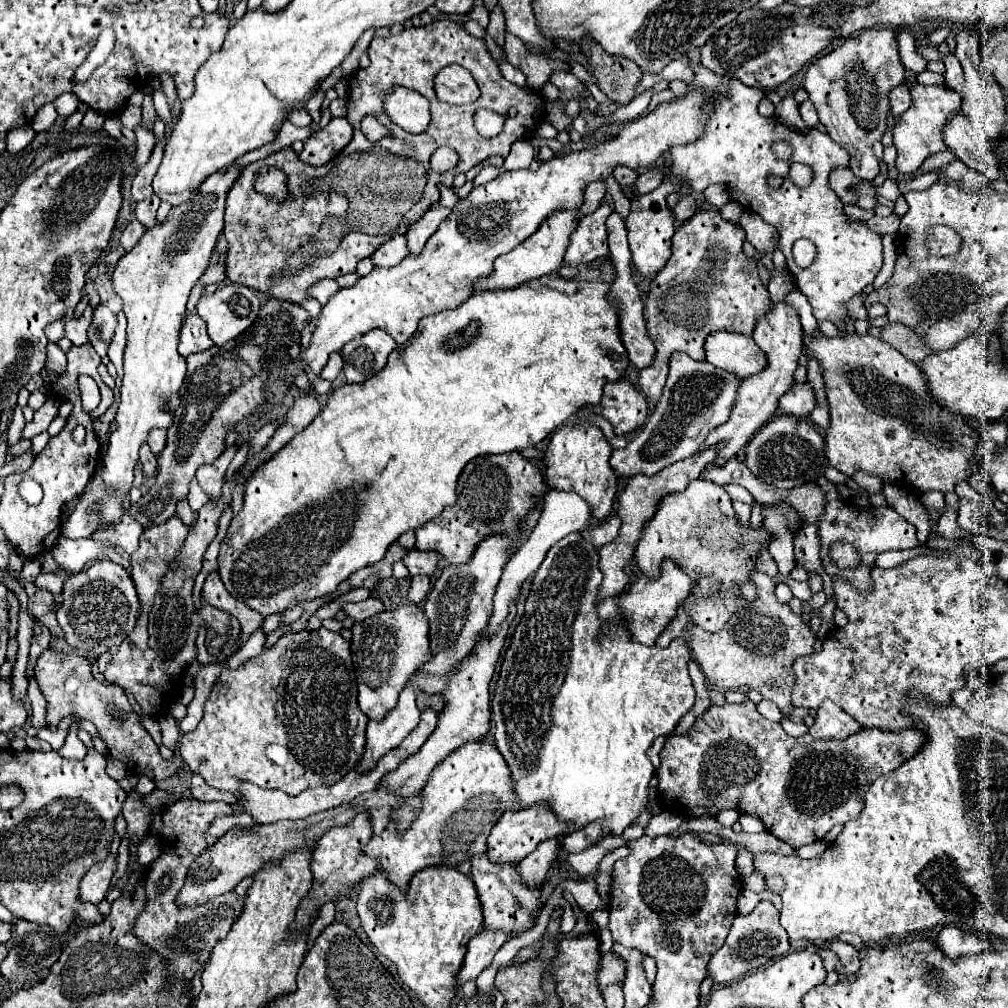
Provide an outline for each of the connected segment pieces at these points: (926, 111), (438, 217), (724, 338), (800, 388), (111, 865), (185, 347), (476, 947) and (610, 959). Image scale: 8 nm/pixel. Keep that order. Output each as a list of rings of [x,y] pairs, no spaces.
[[[914,84],[912,88],[912,106],[900,116],[894,134],[894,146],[898,150],[896,158],[896,170],[900,174],[912,174],[916,172],[922,162],[940,150],[944,150],[944,142],[940,140],[942,126],[946,124],[948,116],[960,108],[960,96],[950,90],[948,86],[922,86]]]
[[[434,204],[416,224],[412,224],[412,228],[406,232],[406,240],[408,240],[408,248],[412,254],[420,254],[426,240],[438,230],[440,222],[444,222],[448,218],[452,210],[442,206],[442,204]]]
[[[720,330],[708,336],[704,348],[706,348],[706,360],[710,364],[734,372],[740,378],[758,374],[768,364],[766,354],[756,346],[752,336]]]
[[[794,384],[778,402],[778,408],[782,414],[788,416],[806,416],[814,410],[816,400],[814,392],[808,388],[808,384]]]
[[[110,854],[106,860],[94,864],[80,882],[80,900],[98,904],[108,892],[108,884],[114,870],[116,870],[116,854]]]
[[[190,314],[180,330],[178,352],[186,358],[194,352],[202,352],[202,350],[208,350],[212,346],[214,346],[214,342],[210,340],[210,336],[206,332],[206,324],[196,314]]]
[[[482,932],[482,934],[476,934],[474,938],[470,938],[466,958],[456,976],[456,988],[462,986],[464,982],[476,980],[478,974],[492,964],[494,954],[506,940],[508,940],[508,936],[504,936],[502,932]]]
[[[606,952],[602,954],[602,970],[598,976],[598,986],[600,990],[604,990],[608,984],[624,980],[624,960],[620,960],[620,956]]]

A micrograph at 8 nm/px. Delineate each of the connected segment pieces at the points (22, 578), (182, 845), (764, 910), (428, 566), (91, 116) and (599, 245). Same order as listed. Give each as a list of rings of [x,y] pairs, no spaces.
[[[26,560],[24,562],[24,566],[22,566],[22,570],[20,570],[20,574],[18,574],[18,584],[26,584],[26,582],[32,582],[38,574],[40,574],[40,562],[38,560]]]
[[[180,798],[176,800],[168,812],[163,814],[163,828],[160,838],[163,838],[162,844],[165,848],[176,848],[176,850],[170,850],[170,854],[178,854],[182,856],[182,864],[186,866],[186,860],[194,860],[200,852],[204,852],[208,848],[206,840],[204,840],[204,832],[208,830],[210,822],[216,818],[216,816],[222,816],[222,814],[234,814],[232,806],[226,804],[226,802],[202,802],[202,800],[196,800],[196,798]]]
[[[760,900],[758,906],[750,914],[746,914],[746,916],[738,914],[734,918],[724,946],[708,962],[708,976],[714,980],[714,984],[724,986],[724,984],[730,984],[730,982],[746,976],[748,972],[752,972],[756,968],[762,968],[778,958],[786,956],[788,950],[790,950],[788,934],[784,932],[784,928],[780,928],[778,910],[774,908],[772,902]]]
[[[410,550],[402,562],[404,566],[408,568],[410,576],[418,576],[418,574],[426,574],[426,576],[432,576],[434,570],[436,570],[436,564],[438,564],[440,556],[436,556],[434,552],[422,552],[422,550]]]
[[[88,108],[81,122],[84,129],[89,132],[101,130],[106,120],[106,116],[91,108]]]
[[[600,204],[596,212],[584,216],[570,236],[570,246],[566,250],[566,264],[588,264],[596,258],[608,256],[608,242],[604,234],[604,222],[614,212],[610,204]]]

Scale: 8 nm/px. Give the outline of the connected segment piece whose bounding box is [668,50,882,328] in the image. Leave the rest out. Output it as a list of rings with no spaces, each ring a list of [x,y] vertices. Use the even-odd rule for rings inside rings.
[[[690,50],[686,54],[686,60],[688,60],[690,68],[694,70],[694,80],[688,82],[688,88],[690,90],[700,90],[702,94],[710,94],[714,100],[710,102],[708,120],[704,124],[702,136],[698,136],[694,142],[688,142],[684,146],[672,146],[670,148],[670,156],[668,156],[670,176],[676,178],[678,182],[686,184],[694,192],[704,192],[712,184],[722,184],[722,186],[728,188],[732,200],[742,204],[746,210],[760,214],[764,222],[774,224],[774,226],[778,224],[776,228],[780,232],[780,248],[786,256],[786,266],[792,272],[792,276],[796,278],[798,290],[808,298],[808,302],[814,310],[814,316],[818,320],[834,322],[840,328],[844,328],[848,320],[854,322],[856,318],[850,314],[846,304],[854,296],[860,296],[864,292],[864,288],[874,282],[878,270],[882,268],[882,236],[872,232],[864,224],[848,224],[846,214],[842,210],[844,204],[840,204],[840,198],[832,192],[832,188],[828,184],[828,176],[830,176],[832,170],[848,168],[848,164],[850,164],[848,150],[842,148],[840,144],[836,144],[828,134],[824,134],[816,128],[802,134],[802,132],[794,132],[788,126],[780,124],[776,118],[762,118],[758,114],[758,102],[764,96],[764,92],[760,88],[748,88],[748,86],[740,84],[740,80],[730,80],[730,78],[714,74],[712,70],[708,70],[700,64],[696,50]],[[778,140],[784,140],[792,146],[792,160],[778,160],[776,158],[772,146]],[[792,162],[804,162],[804,164],[814,168],[814,178],[812,178],[812,184],[808,188],[798,188],[788,180],[788,168],[790,168]],[[768,176],[784,178],[782,186],[780,188],[770,188]],[[798,238],[808,238],[816,244],[816,260],[808,268],[796,266],[796,262],[792,258],[792,244]]]

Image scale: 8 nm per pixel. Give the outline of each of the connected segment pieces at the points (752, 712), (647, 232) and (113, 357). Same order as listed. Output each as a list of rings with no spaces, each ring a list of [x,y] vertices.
[[[746,700],[742,704],[724,704],[724,706],[710,706],[702,716],[696,718],[694,726],[690,728],[690,732],[686,736],[670,736],[660,752],[660,768],[656,770],[656,776],[658,776],[658,800],[662,802],[662,806],[666,810],[674,810],[676,814],[684,814],[684,816],[710,816],[710,818],[716,818],[720,810],[724,808],[734,808],[738,810],[740,814],[754,814],[758,816],[766,830],[772,832],[776,838],[784,840],[786,844],[790,844],[792,848],[800,848],[804,844],[812,844],[816,840],[822,840],[832,826],[836,824],[846,824],[850,820],[856,820],[860,816],[860,810],[864,810],[864,796],[866,796],[866,790],[872,786],[872,782],[882,776],[882,774],[888,774],[890,770],[898,768],[904,760],[908,760],[908,756],[912,756],[912,752],[916,752],[916,748],[920,748],[920,740],[924,740],[924,736],[920,736],[918,732],[912,732],[910,730],[902,730],[902,732],[884,732],[884,730],[878,730],[878,728],[864,728],[860,730],[856,736],[848,736],[846,740],[814,740],[810,734],[804,734],[804,736],[788,736],[784,732],[784,728],[778,724],[778,722],[770,722],[766,720],[754,702]]]
[[[666,180],[654,192],[644,194],[638,200],[632,200],[632,208],[630,208],[630,214],[626,218],[628,244],[630,244],[634,268],[638,270],[640,276],[652,278],[668,262],[670,240],[676,232],[676,220],[674,220],[674,214],[670,212],[670,208],[666,206],[666,196],[672,192],[680,192],[680,190],[682,190],[680,184],[672,184],[672,180]]]
[[[118,312],[118,328],[116,328],[112,344],[108,348],[108,358],[116,366],[118,376],[122,376],[122,352],[124,352],[124,346],[126,346],[126,316],[124,316],[124,312]]]

